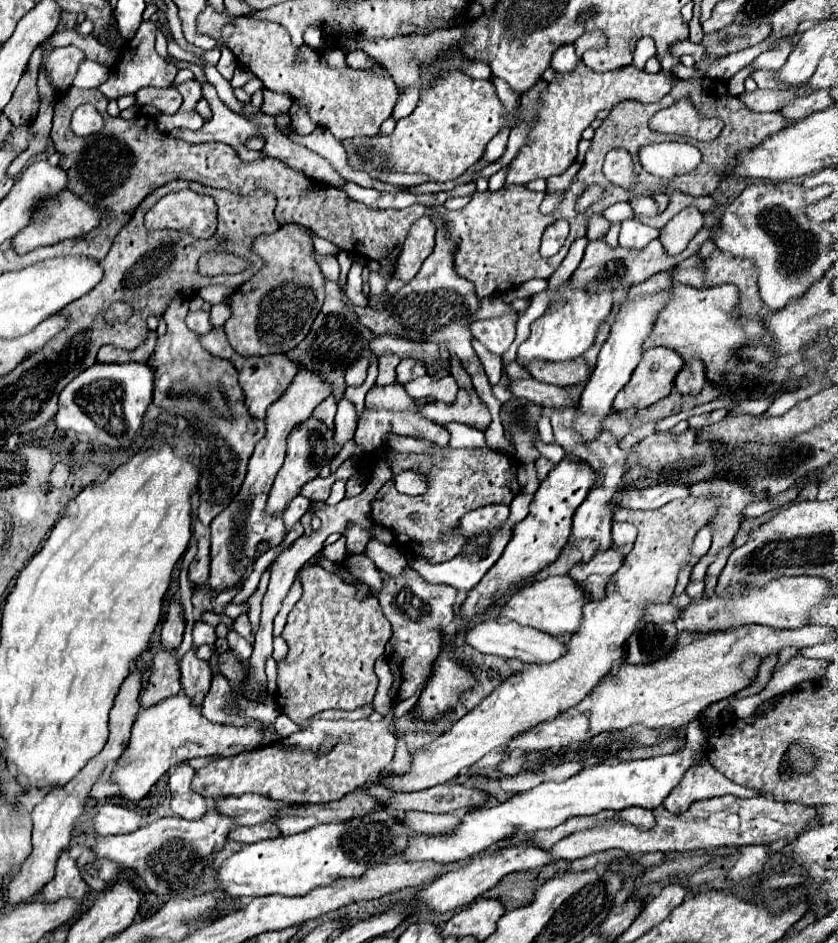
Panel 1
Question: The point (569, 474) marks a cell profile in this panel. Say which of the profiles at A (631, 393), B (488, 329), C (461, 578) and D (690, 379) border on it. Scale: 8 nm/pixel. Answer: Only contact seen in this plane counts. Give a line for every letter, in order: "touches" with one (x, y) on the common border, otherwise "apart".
A: apart
B: apart
C: touches (492, 566)
D: apart

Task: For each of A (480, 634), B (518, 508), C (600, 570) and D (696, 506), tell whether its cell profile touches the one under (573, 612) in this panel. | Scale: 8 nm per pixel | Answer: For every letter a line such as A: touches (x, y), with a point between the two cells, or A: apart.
A: touches (527, 625)
B: apart
C: touches (581, 585)
D: touches (582, 618)

